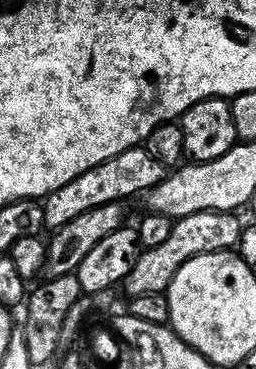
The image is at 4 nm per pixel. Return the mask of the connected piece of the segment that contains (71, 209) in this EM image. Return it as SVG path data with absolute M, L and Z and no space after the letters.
M147 148L128 150L79 176L79 180L71 180L67 188L59 188L59 192L50 194L44 199L45 225L50 231L63 228L63 224L71 224L71 220L83 216L83 212L91 212L91 208L103 208L103 204L112 202L124 203L125 198L133 198L136 194L148 195L167 177L167 167Z

